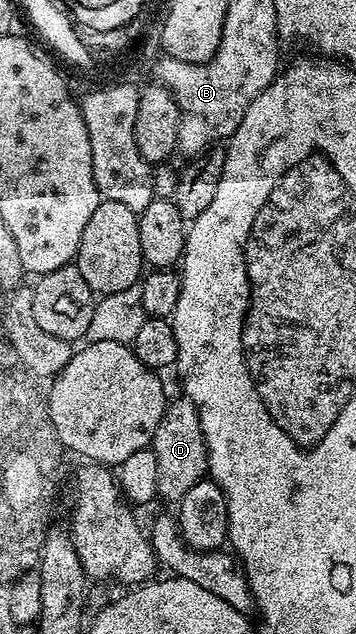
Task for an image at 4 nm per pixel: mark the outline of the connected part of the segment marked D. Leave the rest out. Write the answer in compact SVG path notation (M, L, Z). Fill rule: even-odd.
M188 398L180 399L174 404L173 401L166 403L165 413L155 430L151 445L158 467L157 496L160 499L173 500L172 502L180 502L183 494L187 494L187 490L191 490L191 486L195 486L195 482L206 479L209 471L209 451L203 438L203 426L199 422L199 410L195 410L195 406Z

